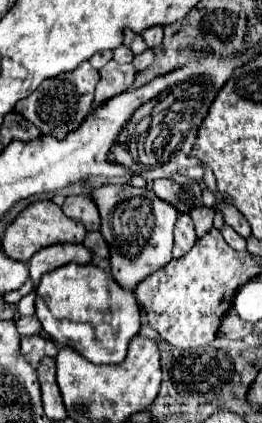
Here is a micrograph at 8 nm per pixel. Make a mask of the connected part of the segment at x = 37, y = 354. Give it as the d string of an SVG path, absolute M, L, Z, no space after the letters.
M41 335L21 337L21 353L27 359L27 363L31 363L33 367L37 367L43 357L55 357L57 351L59 347Z

